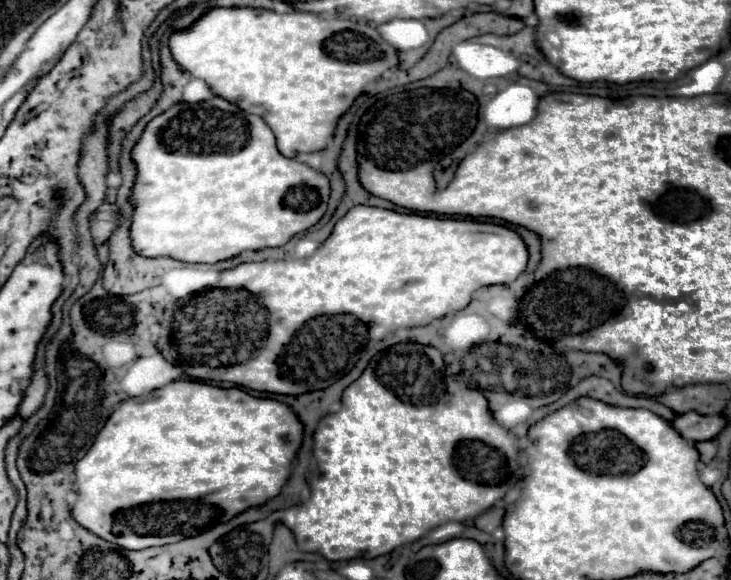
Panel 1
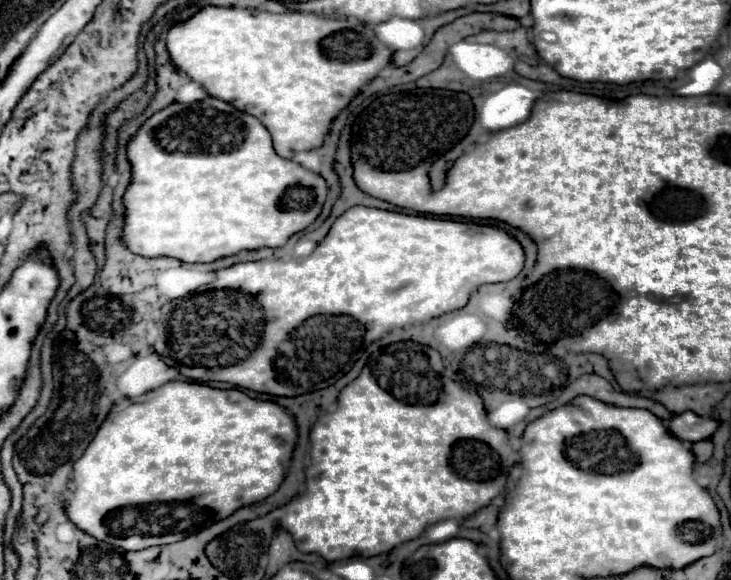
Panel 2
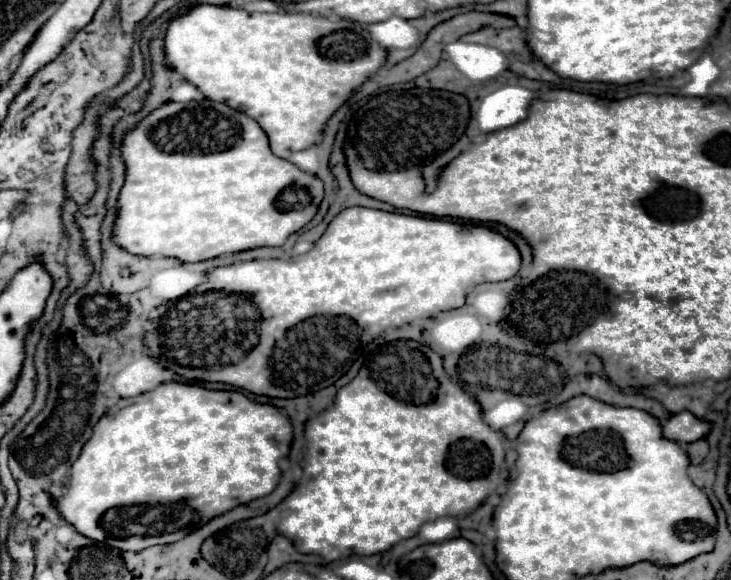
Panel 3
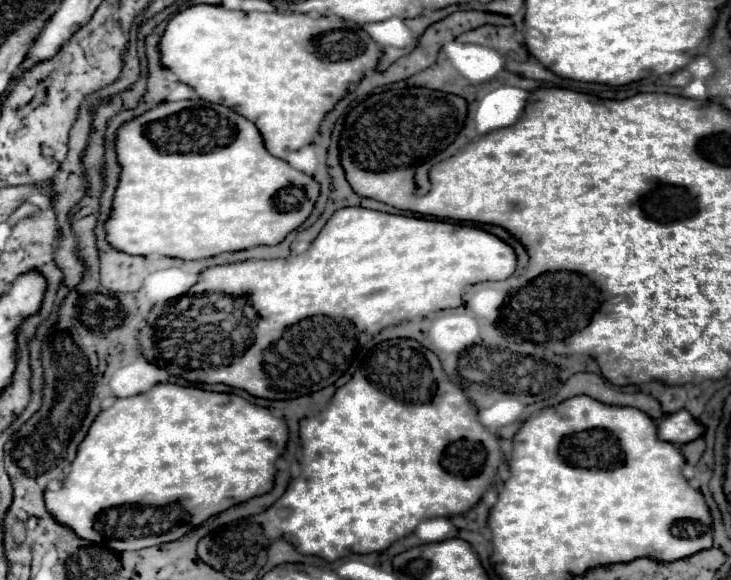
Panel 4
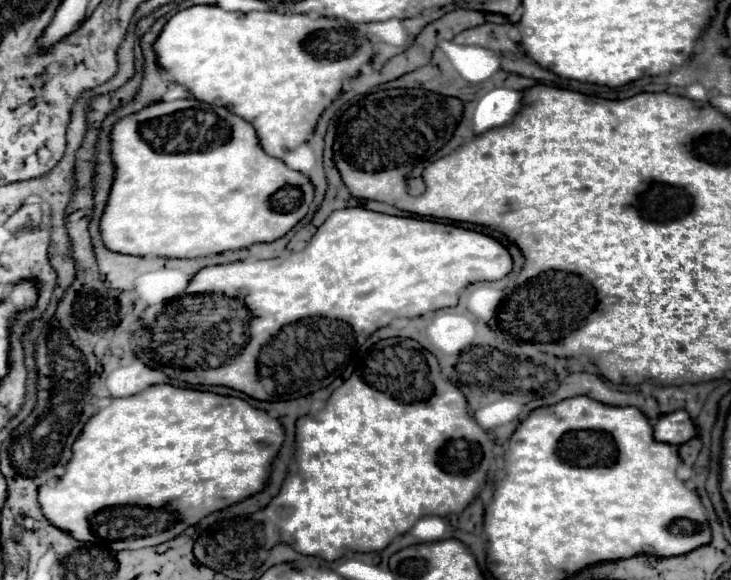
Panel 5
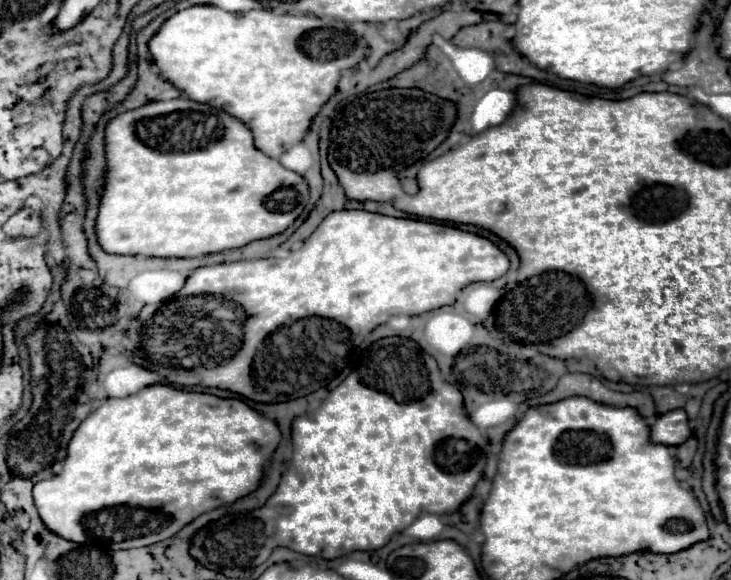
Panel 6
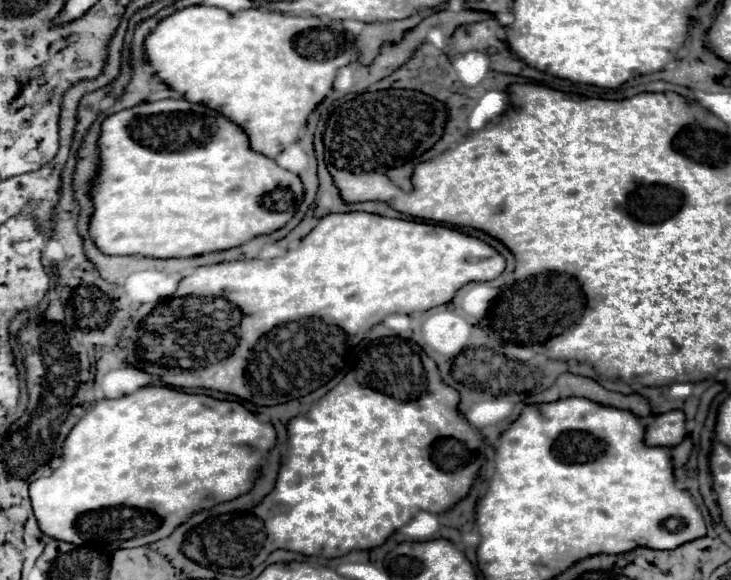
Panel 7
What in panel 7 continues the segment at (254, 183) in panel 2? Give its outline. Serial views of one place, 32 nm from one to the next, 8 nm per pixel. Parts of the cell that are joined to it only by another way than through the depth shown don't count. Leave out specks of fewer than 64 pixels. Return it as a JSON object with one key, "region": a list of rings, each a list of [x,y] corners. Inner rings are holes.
{"region":[[[184,98],[142,102],[134,108],[126,108],[116,114],[106,116],[102,120],[102,128],[100,128],[98,150],[100,150],[100,166],[98,166],[92,186],[90,186],[94,214],[90,218],[88,228],[90,228],[90,236],[96,244],[96,248],[100,248],[100,252],[104,252],[104,254],[140,254],[140,256],[148,256],[148,258],[192,258],[192,256],[200,256],[200,254],[208,254],[208,252],[228,250],[228,248],[234,248],[234,246],[240,246],[240,244],[252,240],[254,236],[270,234],[270,232],[278,230],[280,226],[284,226],[292,218],[292,214],[298,208],[298,202],[304,196],[300,178],[296,174],[280,168],[272,158],[252,152],[248,146],[248,136],[242,132],[242,128],[232,124],[228,118],[224,118],[216,110],[210,110],[202,104],[190,104]]]}

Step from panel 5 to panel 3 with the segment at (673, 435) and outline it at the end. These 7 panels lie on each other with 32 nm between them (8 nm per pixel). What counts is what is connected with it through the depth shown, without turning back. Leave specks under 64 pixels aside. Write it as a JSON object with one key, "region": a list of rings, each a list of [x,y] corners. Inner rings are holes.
{"region":[[[688,410],[672,414],[662,424],[662,436],[668,438],[668,440],[674,440],[678,444],[690,444],[694,440],[700,440],[708,434],[708,430],[710,430],[710,424],[698,420]]]}

